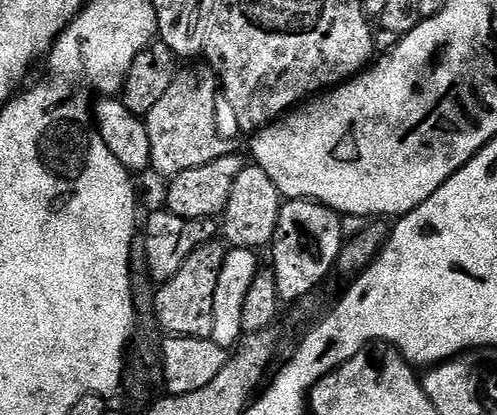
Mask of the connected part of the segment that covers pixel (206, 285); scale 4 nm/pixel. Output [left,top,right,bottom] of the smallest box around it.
[153,239,226,340]

